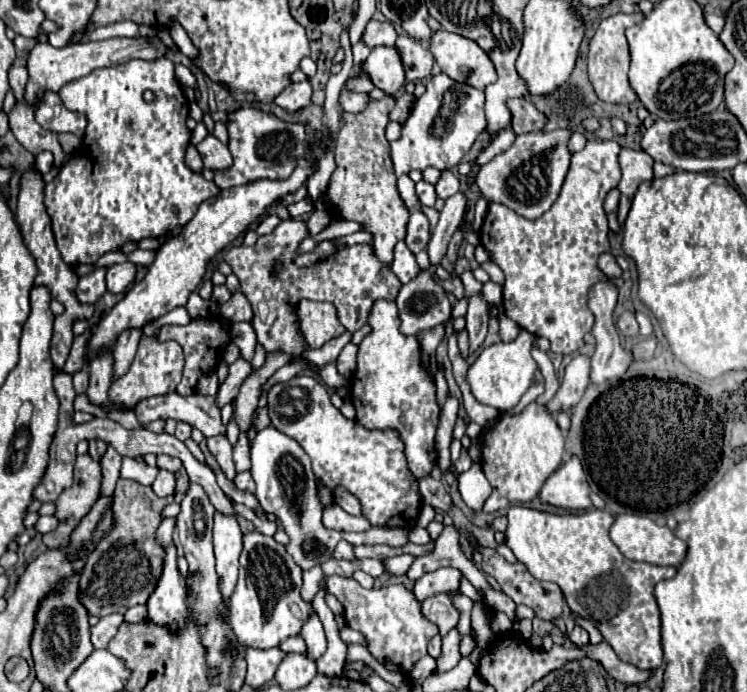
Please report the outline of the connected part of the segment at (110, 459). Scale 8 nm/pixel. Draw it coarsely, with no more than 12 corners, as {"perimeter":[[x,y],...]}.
{"perimeter":[[109,446],[101,458],[101,496],[113,496],[121,456]]}

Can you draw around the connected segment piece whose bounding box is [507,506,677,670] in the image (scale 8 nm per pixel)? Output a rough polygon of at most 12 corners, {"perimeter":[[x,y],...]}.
{"perimeter":[[511,506],[507,546],[559,584],[623,662],[663,664],[653,596],[675,568],[627,560],[615,516]]}

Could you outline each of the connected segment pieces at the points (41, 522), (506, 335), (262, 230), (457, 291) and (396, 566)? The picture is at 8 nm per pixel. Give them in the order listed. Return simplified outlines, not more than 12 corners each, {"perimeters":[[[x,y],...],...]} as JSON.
{"perimeters":[[[41,516],[35,528],[47,534],[55,530],[59,520],[55,516]],[[511,318],[499,320],[499,336],[503,342],[515,340],[521,326]],[[269,214],[257,226],[257,234],[271,232],[279,222],[277,214]],[[459,276],[449,280],[435,280],[457,298],[465,296],[465,286]],[[403,554],[387,558],[385,568],[389,574],[403,576],[415,560]]]}

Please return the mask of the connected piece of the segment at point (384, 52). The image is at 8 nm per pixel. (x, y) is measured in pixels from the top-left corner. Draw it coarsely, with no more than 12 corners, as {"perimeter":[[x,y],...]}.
{"perimeter":[[393,46],[373,48],[365,70],[373,84],[395,94],[405,84]]}

